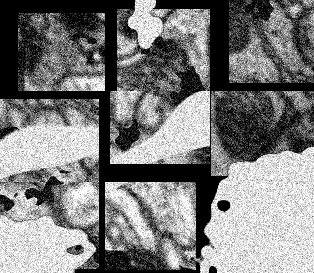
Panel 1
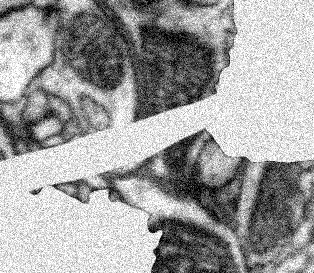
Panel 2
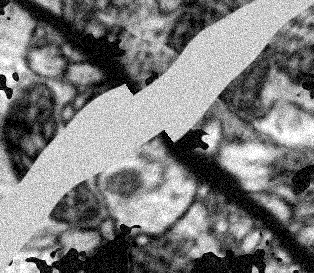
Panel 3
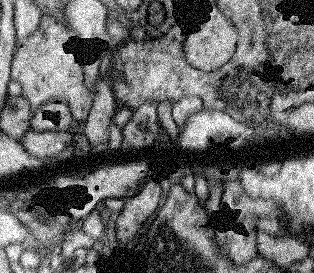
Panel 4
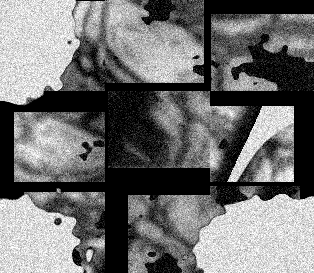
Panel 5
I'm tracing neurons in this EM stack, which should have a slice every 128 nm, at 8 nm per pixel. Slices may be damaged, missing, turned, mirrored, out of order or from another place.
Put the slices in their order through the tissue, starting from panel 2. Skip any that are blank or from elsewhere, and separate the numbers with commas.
2, 5, 1, 4, 3

